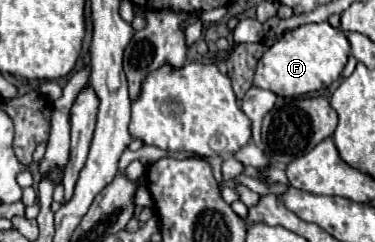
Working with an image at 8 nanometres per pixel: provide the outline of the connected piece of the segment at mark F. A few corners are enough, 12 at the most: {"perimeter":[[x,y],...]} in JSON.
{"perimeter":[[328,22],[282,34],[254,86],[282,98],[330,86],[350,42]]}

